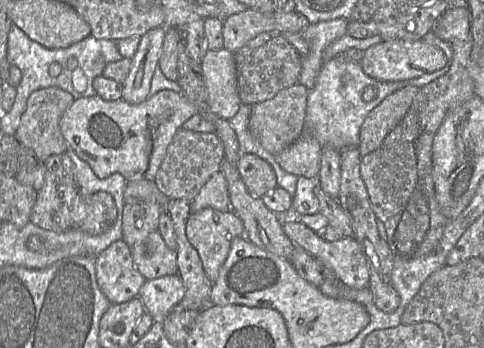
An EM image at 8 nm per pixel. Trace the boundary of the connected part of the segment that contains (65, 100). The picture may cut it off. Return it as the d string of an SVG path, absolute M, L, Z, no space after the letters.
M55 86L32 92L14 137L42 162L46 162L52 155L66 153L70 146L61 132L60 120L74 100L69 92Z

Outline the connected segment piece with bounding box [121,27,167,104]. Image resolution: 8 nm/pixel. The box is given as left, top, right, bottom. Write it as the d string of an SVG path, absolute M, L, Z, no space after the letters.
M158 27L145 33L132 58L132 66L123 83L122 100L139 104L149 97L153 74L159 58L167 27Z

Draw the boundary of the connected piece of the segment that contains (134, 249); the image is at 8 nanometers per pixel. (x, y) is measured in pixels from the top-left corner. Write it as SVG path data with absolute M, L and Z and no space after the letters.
M159 230L150 233L139 244L130 247L130 252L136 268L146 280L178 274L177 251L173 251L167 246Z

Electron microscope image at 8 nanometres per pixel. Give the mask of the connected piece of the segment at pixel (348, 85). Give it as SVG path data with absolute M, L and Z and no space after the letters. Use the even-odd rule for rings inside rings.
M432 30L421 39L442 50L445 54L446 63L442 69L418 78L382 82L366 75L360 63L349 61L341 55L325 60L316 79L315 86L308 91L305 132L316 138L322 147L329 145L339 151L347 147L358 147L360 144L360 129L366 116L372 109L380 104L385 97L406 86L421 88L441 77L449 70L452 63L450 43L437 37ZM369 86L375 88L376 95L372 100L365 101L363 99L363 92L364 89Z

